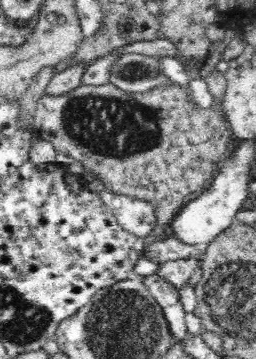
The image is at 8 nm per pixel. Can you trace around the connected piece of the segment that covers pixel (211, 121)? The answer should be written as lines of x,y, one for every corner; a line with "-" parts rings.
107,83
101,86
85,86
81,85
71,92
67,92
65,96
49,96
43,94
37,102
37,110
35,110
35,122
32,128
35,136
46,140
54,146
56,152
61,152
75,160
81,162
84,170
91,172
105,188
119,196
128,196
129,198
135,198
141,202
146,202
153,207
155,213
156,224
159,225
159,234
163,234
163,237
174,236
175,229
173,229
173,222
177,218
177,214
181,212
183,206
187,205
187,202
199,198
199,195
209,188
210,182
214,179
214,176
219,173
219,168
223,157
230,152
234,140
233,136
229,136
229,130
225,128
227,124
223,122
223,114
219,114
219,110
213,110
213,108
202,108
194,106
192,102
188,101
188,92
185,92
184,88
181,88
178,84
174,83
173,86
167,86
167,88
153,88
145,94
132,93
131,91
125,91
119,89
115,83

